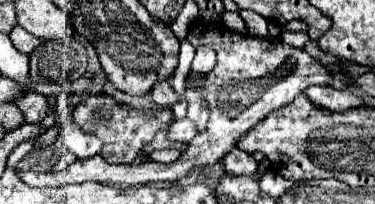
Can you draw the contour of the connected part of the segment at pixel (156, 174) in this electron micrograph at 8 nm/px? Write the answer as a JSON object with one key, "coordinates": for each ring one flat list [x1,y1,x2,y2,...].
{"coordinates":[[196,22,188,40,198,46,210,46,216,50,218,62,210,74,204,78,204,90,210,104,210,120,206,130,200,132,188,146,188,150,172,164,158,164,146,160,138,166,120,166,106,164,100,156,88,160,76,160,62,172,36,174,36,172,18,172,20,180,28,186,62,186,72,182,108,182,116,186,138,186,158,180,182,180,190,170,216,164,226,152,230,152,238,140,250,132,262,118,274,112,280,106,286,106,312,84,332,84,332,74,310,54,300,48,292,48,282,42,266,42,262,38,252,38,248,34,234,34,228,28,206,28,202,22]]}

